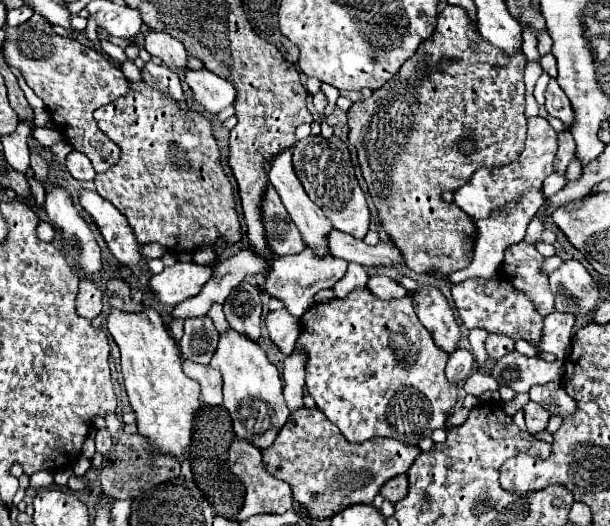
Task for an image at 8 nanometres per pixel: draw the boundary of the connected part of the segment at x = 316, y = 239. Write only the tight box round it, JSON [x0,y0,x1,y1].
[267,149,333,257]

